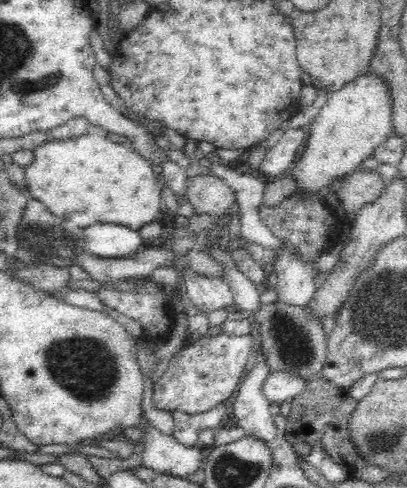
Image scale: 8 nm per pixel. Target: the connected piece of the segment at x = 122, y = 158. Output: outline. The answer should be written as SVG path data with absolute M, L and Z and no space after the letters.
M89 132L76 138L46 140L32 150L33 160L25 167L30 197L41 201L52 215L62 219L80 211L69 221L62 221L64 231L72 231L70 227L86 229L98 222L138 230L160 220L163 202L154 169L130 145Z

